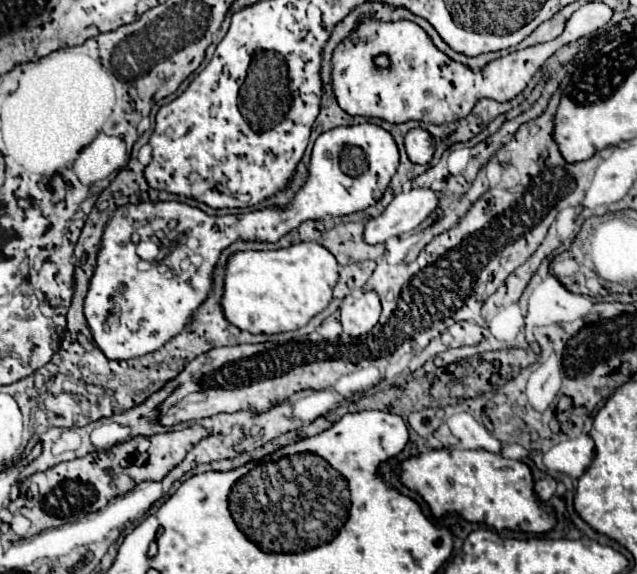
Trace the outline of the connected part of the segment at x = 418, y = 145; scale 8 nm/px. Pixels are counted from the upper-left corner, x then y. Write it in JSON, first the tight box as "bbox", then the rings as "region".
{"bbox":[406,128,434,164],"region":[[[414,128],[406,134],[406,154],[414,164],[428,164],[434,156],[434,140],[422,128]]]}

